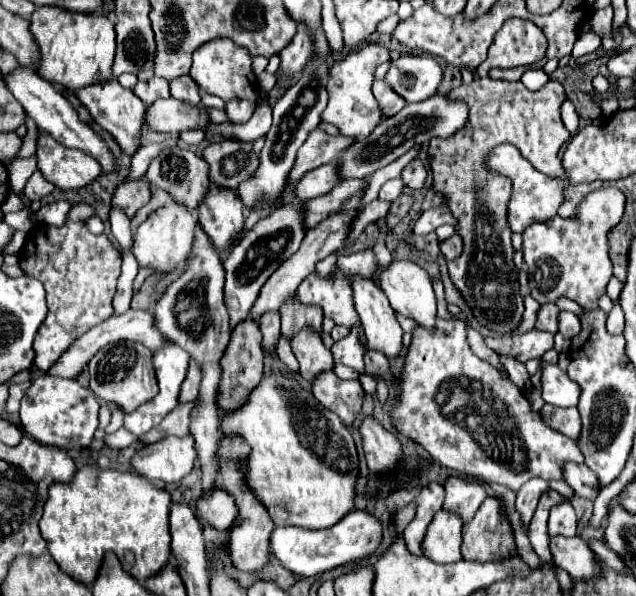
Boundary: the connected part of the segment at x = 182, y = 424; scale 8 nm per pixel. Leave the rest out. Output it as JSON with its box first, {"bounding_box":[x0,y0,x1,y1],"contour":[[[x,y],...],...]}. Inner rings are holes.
{"bounding_box":[139,402,193,444],"contour":[[[193,402],[191,404],[179,404],[173,412],[169,412],[169,416],[163,418],[163,422],[149,430],[145,436],[139,436],[141,444],[153,444],[157,440],[163,440],[167,436],[185,436],[189,434],[189,412],[193,410]]]}

